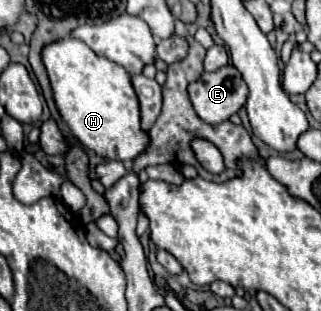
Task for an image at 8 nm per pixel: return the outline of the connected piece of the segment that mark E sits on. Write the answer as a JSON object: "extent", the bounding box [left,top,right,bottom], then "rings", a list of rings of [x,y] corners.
{"extent":[188,64,246,124],"rings":[[[232,64],[218,68],[218,72],[202,72],[202,76],[188,86],[188,96],[198,118],[202,118],[208,124],[220,124],[228,120],[232,114],[236,114],[246,104],[244,80]]]}

